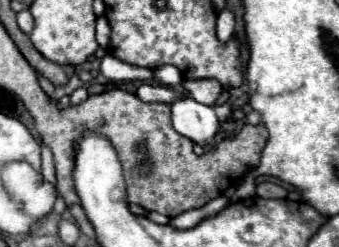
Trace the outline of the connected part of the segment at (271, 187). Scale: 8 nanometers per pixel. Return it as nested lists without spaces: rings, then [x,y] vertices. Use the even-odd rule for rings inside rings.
[[[262,182],[256,186],[256,194],[260,198],[286,198],[286,190],[274,182]]]

